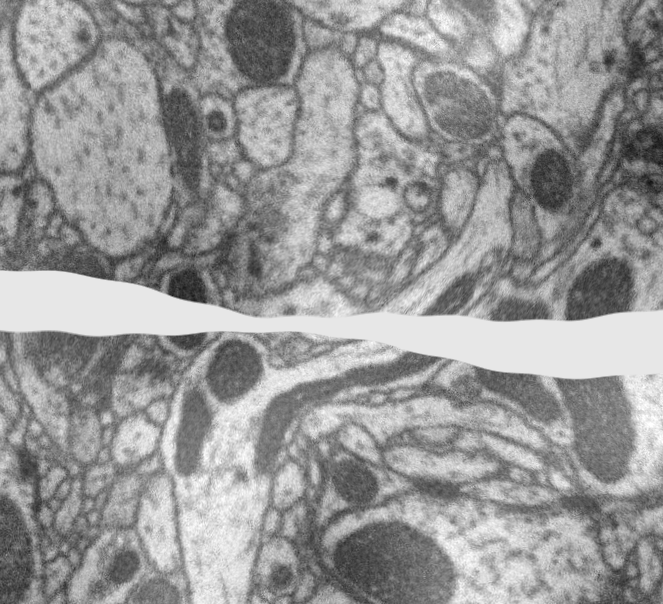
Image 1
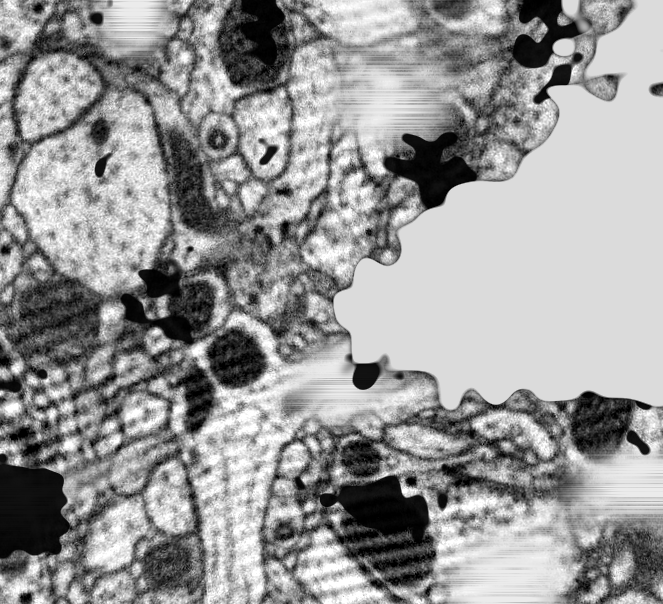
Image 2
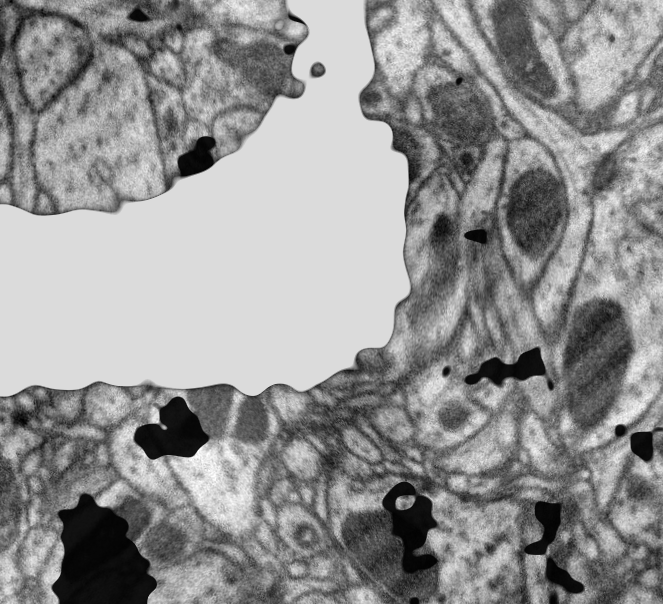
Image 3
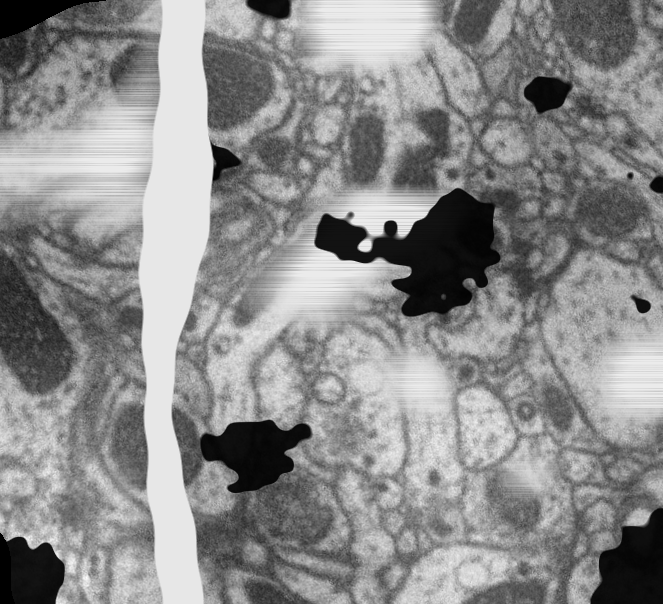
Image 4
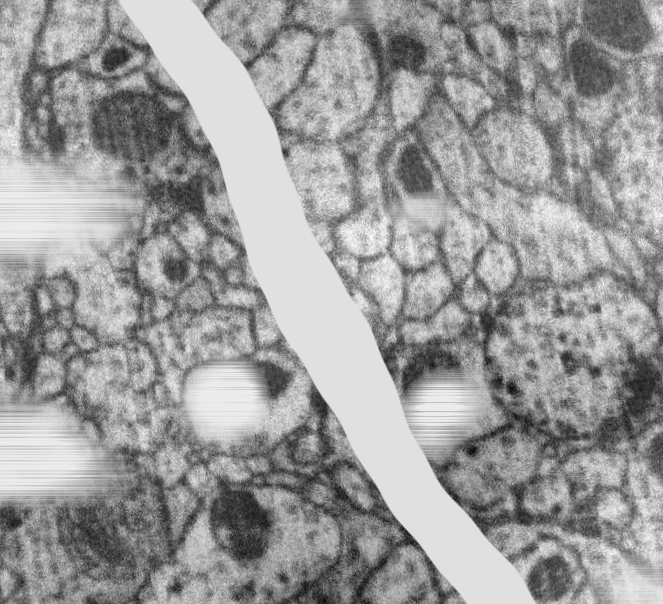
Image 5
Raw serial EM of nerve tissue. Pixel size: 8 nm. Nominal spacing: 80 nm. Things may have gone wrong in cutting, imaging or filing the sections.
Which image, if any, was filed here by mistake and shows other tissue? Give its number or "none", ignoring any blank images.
5

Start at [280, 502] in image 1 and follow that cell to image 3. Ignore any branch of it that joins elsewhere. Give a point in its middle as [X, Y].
[300, 459]

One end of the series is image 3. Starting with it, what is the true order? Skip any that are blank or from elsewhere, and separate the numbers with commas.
3, 4, 1, 2

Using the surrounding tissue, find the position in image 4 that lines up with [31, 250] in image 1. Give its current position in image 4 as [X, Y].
[658, 221]

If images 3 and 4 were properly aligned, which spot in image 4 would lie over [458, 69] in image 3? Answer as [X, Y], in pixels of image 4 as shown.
[316, 555]

